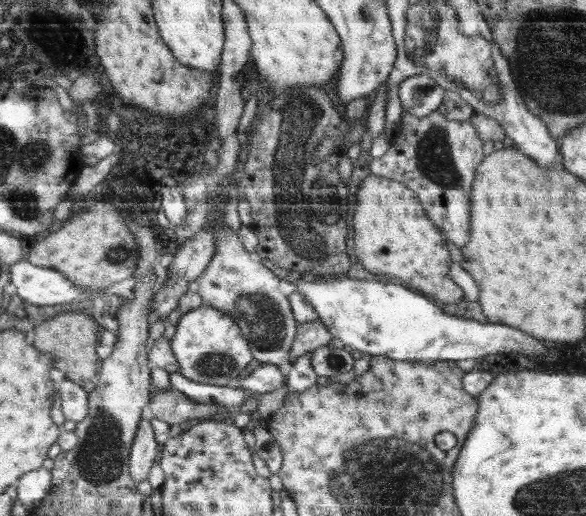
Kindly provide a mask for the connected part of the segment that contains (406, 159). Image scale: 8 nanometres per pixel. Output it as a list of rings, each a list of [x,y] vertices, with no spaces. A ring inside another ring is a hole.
[[[438,110],[425,118],[417,118],[404,112],[401,125],[390,140],[390,149],[377,160],[372,159],[370,172],[383,178],[398,180],[418,193],[431,220],[446,232],[447,240],[461,249],[471,238],[469,196],[475,169],[483,160],[481,148],[483,140],[477,136],[477,131],[468,120],[447,120]]]

